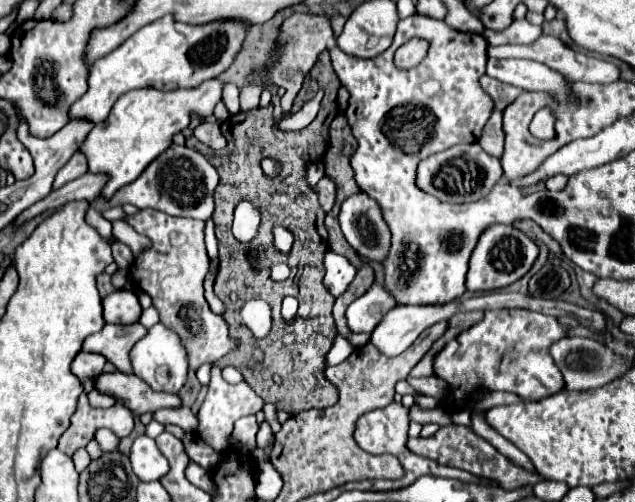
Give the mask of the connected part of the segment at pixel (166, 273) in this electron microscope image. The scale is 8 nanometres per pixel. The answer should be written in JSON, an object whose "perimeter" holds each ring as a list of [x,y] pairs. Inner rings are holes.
{"perimeter":[[[142,209],[128,217],[128,223],[140,233],[150,237],[152,247],[136,257],[130,267],[132,281],[152,297],[152,305],[160,313],[160,323],[172,329],[188,353],[190,371],[204,363],[214,363],[238,347],[230,337],[226,321],[212,313],[204,299],[204,277],[208,273],[208,253],[204,242],[205,222],[188,217],[170,217],[156,209]]]}

